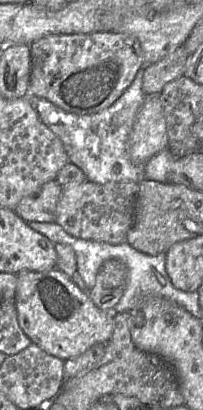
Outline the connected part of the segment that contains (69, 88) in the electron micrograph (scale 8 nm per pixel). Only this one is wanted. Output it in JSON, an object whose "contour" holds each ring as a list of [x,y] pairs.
{"contour":[[[127,33],[49,34],[31,44],[29,94],[75,114],[93,114],[111,106],[142,67],[139,40]]]}

